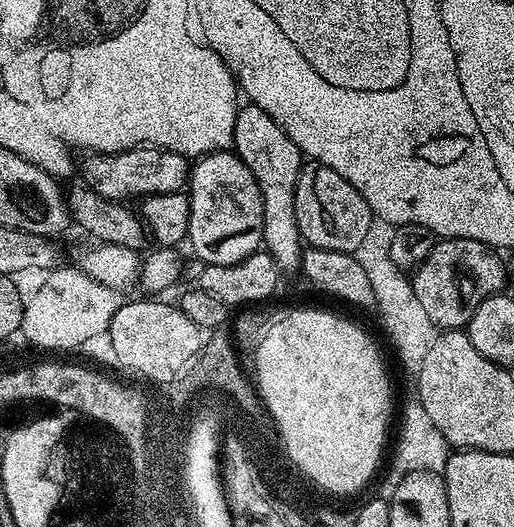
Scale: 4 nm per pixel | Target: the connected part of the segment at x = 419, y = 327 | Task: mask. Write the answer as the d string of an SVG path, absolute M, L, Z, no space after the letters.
M378 217L372 218L368 232L365 233L361 245L354 251L355 260L369 279L372 294L384 295L379 303L379 313L386 333L391 337L397 351L399 361L404 371L417 377L421 371L422 362L426 354L433 347L433 343L439 334L426 316L425 309L418 304L413 293L410 278L391 259L390 247L396 226Z

